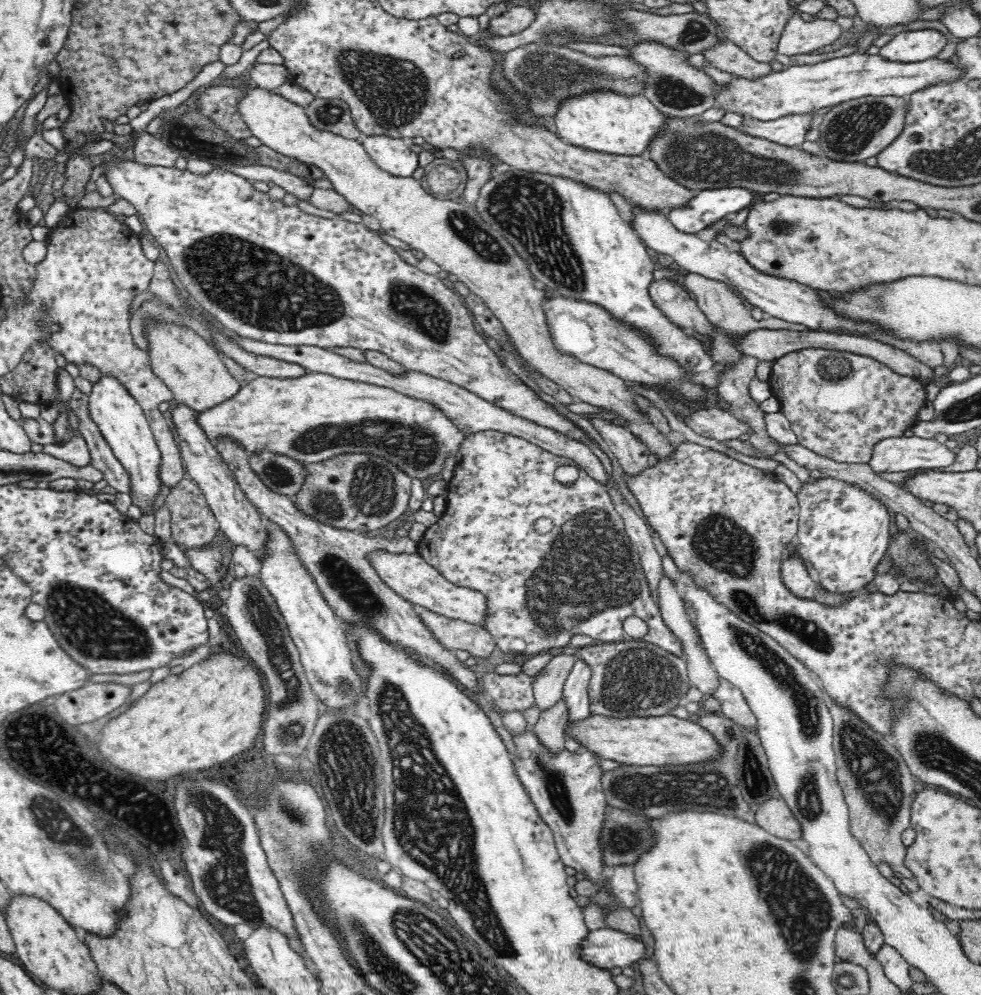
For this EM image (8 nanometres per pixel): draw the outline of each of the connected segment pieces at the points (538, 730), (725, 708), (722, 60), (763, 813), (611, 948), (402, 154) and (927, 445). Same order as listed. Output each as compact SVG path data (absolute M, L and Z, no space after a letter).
M560 699L552 708L540 711L538 722L531 727L536 739L552 755L557 755L564 751L566 727L566 705L564 705L564 699Z
M719 676L718 686L711 694L720 703L720 714L724 717L733 720L742 728L757 728L754 713L746 703L742 691L736 685Z
M724 38L712 50L704 52L704 59L710 61L718 70L748 80L758 80L774 71L771 63L753 60L746 52Z
M769 797L759 804L755 820L766 832L786 840L798 840L802 836L802 827L790 807L781 797Z
M608 926L590 931L582 942L581 957L598 968L630 967L645 954L646 945L638 937Z
M362 134L358 140L379 168L394 176L411 177L412 172L418 168L418 155L410 149L406 139L385 134Z
M912 436L880 440L872 448L869 466L876 472L908 472L951 466L956 456L952 449L936 440Z

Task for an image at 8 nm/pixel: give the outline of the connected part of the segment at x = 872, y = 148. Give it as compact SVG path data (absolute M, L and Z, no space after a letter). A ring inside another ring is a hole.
M863 96L837 104L826 112L819 124L817 144L822 147L825 156L832 160L863 162L892 144L894 138L880 138L880 130L896 130L898 136L904 128L907 110L908 99L899 96ZM874 138L880 138L880 142L872 142Z

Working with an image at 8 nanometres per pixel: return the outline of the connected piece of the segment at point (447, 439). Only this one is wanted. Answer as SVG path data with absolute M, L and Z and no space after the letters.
M310 372L298 378L257 376L243 384L229 400L198 414L198 425L214 444L221 437L230 437L244 446L249 454L271 450L304 464L318 464L344 454L364 454L395 464L404 475L420 481L441 474L446 460L449 457L456 459L459 448L471 435L456 427L450 416L438 407L420 398L406 396L393 388Z

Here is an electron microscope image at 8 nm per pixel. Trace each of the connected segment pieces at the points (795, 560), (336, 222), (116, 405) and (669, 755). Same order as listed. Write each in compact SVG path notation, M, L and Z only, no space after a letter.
M795 543L794 550L788 556L783 556L781 577L784 584L796 596L814 600L821 588L816 579L812 577L808 566L809 564L805 558L799 555L799 547Z
M135 160L105 161L100 164L103 168L102 175L110 183L117 197L122 197L134 205L140 218L146 224L146 230L152 234L158 246L164 248L164 252L170 260L170 270L174 270L183 286L188 290L192 300L195 300L202 311L217 320L224 328L235 332L239 337L269 342L270 344L283 344L288 346L318 346L330 349L331 347L352 347L362 350L377 350L388 355L399 365L407 370L422 372L428 376L447 380L476 394L492 405L498 406L511 414L521 416L544 428L550 428L559 434L568 436L571 440L582 442L588 446L596 443L582 428L579 428L560 414L554 408L544 402L538 394L531 389L518 375L506 367L498 355L486 343L485 336L478 330L475 320L469 309L462 303L461 297L446 287L437 275L426 274L417 267L406 263L394 251L394 247L387 244L374 234L364 223L348 222L341 217L335 219L321 218L305 214L295 206L285 206L282 201L270 201L268 194L256 192L250 181L230 172L215 167L206 176L190 173L188 170L180 170L177 167L148 166Z
M100 374L98 380L92 382L89 395L88 409L92 421L98 425L100 433L106 439L107 445L113 450L116 459L131 476L131 495L133 504L142 508L143 514L136 520L138 527L148 535L155 535L155 513L152 508L158 492L160 492L160 479L158 470L161 464L161 453L158 450L152 430L149 428L146 415L128 389L117 376Z
M590 715L570 723L567 734L604 760L616 760L634 766L677 766L717 761L722 745L711 732L690 719L673 715L615 719Z

